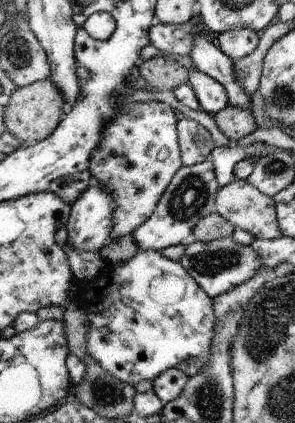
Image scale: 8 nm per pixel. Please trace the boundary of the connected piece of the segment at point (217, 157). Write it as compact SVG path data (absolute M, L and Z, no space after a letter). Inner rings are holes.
M231 142L228 147L216 148L209 159L214 163L219 187L223 188L235 180L232 170L236 163L248 160L248 157L260 157L266 151L268 151L268 147L264 145L264 142L252 143L248 147L240 147L238 143Z

